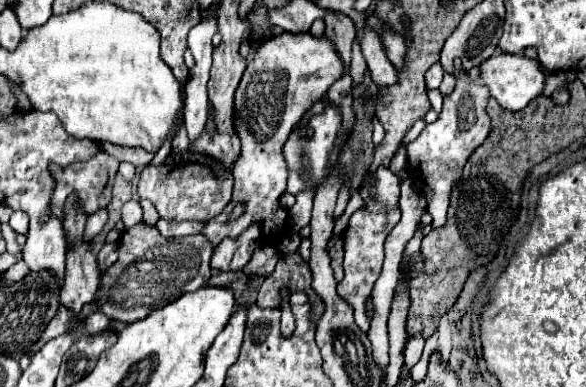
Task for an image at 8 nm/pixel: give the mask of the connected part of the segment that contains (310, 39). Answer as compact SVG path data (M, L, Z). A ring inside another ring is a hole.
M277 30L259 46L235 92L235 130L241 138L241 154L233 168L233 198L227 208L219 216L211 218L203 228L203 234L213 246L217 246L225 236L237 238L251 222L259 222L263 226L262 237L267 244L281 240L283 233L279 232L289 232L286 230L287 210L279 206L279 196L285 192L287 182L287 166L281 148L295 122L301 120L313 102L327 94L329 86L337 82L343 72L343 60L327 36ZM237 204L243 204L245 210L239 218L231 218Z

